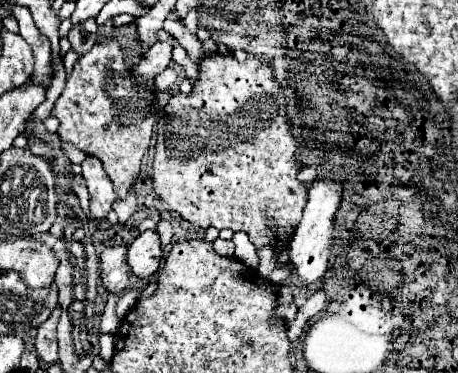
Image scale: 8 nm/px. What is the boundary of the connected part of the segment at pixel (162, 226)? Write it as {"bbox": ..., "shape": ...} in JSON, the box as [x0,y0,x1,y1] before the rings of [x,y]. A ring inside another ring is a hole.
{"bbox":[157,221,173,248],"shape":[[[160,221],[157,224],[157,231],[160,234],[162,247],[166,248],[171,243],[171,237],[173,236],[172,226],[167,221]]]}

